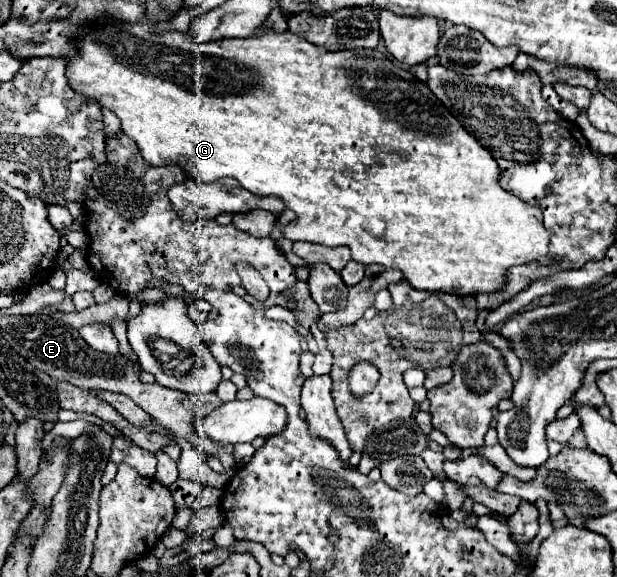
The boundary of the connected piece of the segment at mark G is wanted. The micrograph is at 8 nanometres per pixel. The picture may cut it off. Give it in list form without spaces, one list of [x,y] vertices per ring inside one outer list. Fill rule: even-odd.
[[[142,18],[140,22],[136,22],[136,24],[108,24],[108,26],[100,26],[100,28],[96,28],[96,26],[90,26],[90,28],[86,28],[84,30],[84,36],[80,38],[80,46],[78,46],[78,54],[76,56],[72,56],[72,58],[68,58],[70,60],[70,64],[68,64],[68,80],[70,80],[70,84],[72,84],[72,88],[76,88],[76,92],[78,94],[82,94],[82,96],[86,96],[88,100],[96,100],[96,102],[100,102],[100,106],[104,106],[104,108],[110,108],[110,110],[114,110],[116,112],[116,116],[122,120],[122,132],[126,134],[126,136],[130,136],[136,144],[138,144],[138,148],[140,148],[140,152],[142,152],[142,156],[144,156],[144,160],[148,160],[148,164],[152,164],[152,166],[164,166],[164,164],[178,164],[180,168],[184,168],[184,172],[188,172],[190,176],[194,176],[194,178],[198,178],[200,182],[214,182],[214,180],[218,180],[218,178],[236,178],[246,190],[250,190],[250,192],[254,192],[254,194],[258,194],[258,196],[278,196],[278,198],[282,198],[284,200],[284,204],[286,204],[286,208],[290,208],[294,214],[296,214],[296,218],[292,220],[291,227],[285,227],[283,234],[288,238],[288,240],[292,240],[292,242],[296,242],[296,240],[306,240],[306,242],[316,242],[316,244],[324,244],[324,246],[348,246],[350,250],[352,250],[352,260],[356,260],[356,262],[360,262],[360,264],[364,264],[364,266],[368,266],[368,264],[380,264],[380,266],[386,266],[386,268],[396,268],[396,270],[400,270],[402,274],[404,274],[404,278],[416,288],[416,290],[428,290],[428,292],[446,292],[446,294],[458,294],[458,296],[478,296],[478,292],[498,292],[498,290],[502,290],[504,286],[506,286],[506,270],[510,268],[510,266],[520,266],[520,264],[530,264],[530,262],[538,262],[538,264],[548,264],[548,232],[546,232],[546,228],[544,228],[544,224],[542,224],[542,212],[540,212],[540,208],[538,206],[530,206],[530,204],[526,204],[526,202],[522,202],[516,196],[512,196],[510,192],[506,192],[506,190],[502,190],[500,188],[500,184],[498,184],[498,180],[500,180],[500,166],[496,164],[496,160],[478,144],[478,140],[472,136],[472,134],[468,134],[466,132],[466,128],[448,112],[448,108],[430,92],[430,88],[426,86],[426,84],[422,84],[422,82],[418,82],[414,76],[412,76],[412,72],[410,70],[406,70],[406,68],[402,68],[400,64],[396,64],[396,62],[392,62],[390,58],[386,58],[382,52],[378,52],[378,50],[372,50],[372,52],[324,52],[324,48],[318,48],[318,46],[314,46],[314,44],[310,44],[308,40],[304,40],[304,38],[300,38],[300,36],[296,36],[296,34],[292,34],[292,32],[282,32],[282,34],[278,34],[278,32],[264,32],[262,36],[258,36],[258,38],[264,38],[264,40],[256,40],[254,44],[250,44],[250,46],[246,46],[246,48],[238,48],[236,52],[234,52],[234,40],[216,40],[216,42],[210,42],[210,44],[194,44],[194,40],[192,40],[192,36],[188,34],[188,32],[184,32],[184,34],[180,34],[180,32],[164,32],[164,34],[154,34],[152,32],[152,26],[154,26],[156,22],[150,22],[148,18]]]

